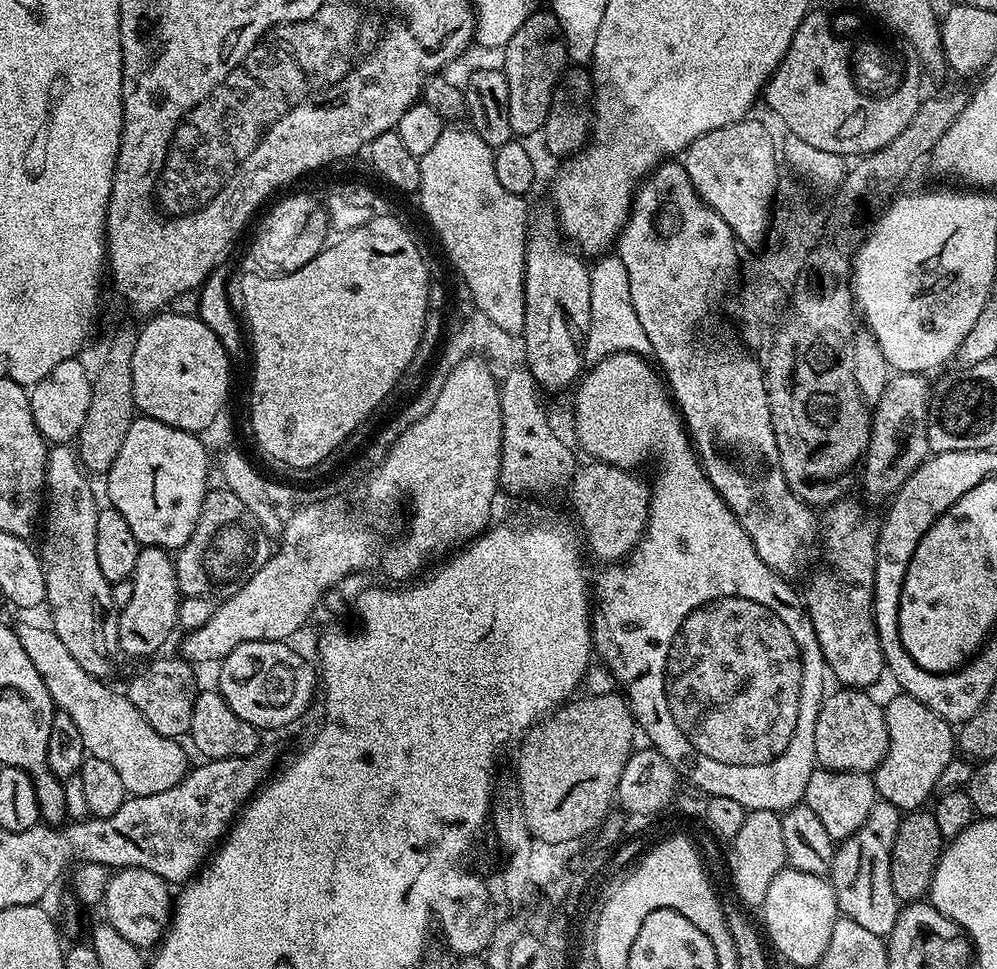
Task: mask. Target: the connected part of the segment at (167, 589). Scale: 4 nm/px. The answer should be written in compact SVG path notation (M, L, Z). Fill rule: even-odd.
M141 547L130 579L134 584L134 594L131 595L130 602L119 609L120 625L116 628L116 636L120 639L120 648L126 655L152 658L167 642L168 635L178 628L176 619L182 597L176 577L175 559L167 548Z

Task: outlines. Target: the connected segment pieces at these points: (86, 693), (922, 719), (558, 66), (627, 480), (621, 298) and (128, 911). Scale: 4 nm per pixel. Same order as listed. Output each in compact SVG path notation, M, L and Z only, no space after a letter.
M24 624L19 625L18 631L22 648L26 650L26 654L30 654L30 662L34 662L34 670L38 670L38 674L44 680L53 705L59 711L61 708L72 719L72 724L80 735L77 736L79 743L83 744L85 753L108 762L122 778L122 785L128 794L132 796L158 794L162 790L170 790L180 782L184 773L189 771L190 763L188 764L183 750L180 749L179 739L158 734L158 730L150 722L146 722L146 718L129 702L123 691L115 692L114 689L107 688L104 685L107 683L101 677L92 676L86 670L82 670L82 666L74 662L70 650L62 646L62 638L58 638L58 634L52 631L51 627L39 628L36 624Z
M897 695L883 705L889 744L884 760L874 771L876 794L901 810L923 809L928 795L937 791L942 770L954 759L954 728L922 702Z
M551 10L532 12L530 18L518 26L518 34L504 45L502 55L502 71L510 90L510 126L513 133L520 138L528 138L524 136L532 136L535 132L537 135L544 127L548 111L552 109L556 85L569 63L568 47L564 45L558 18Z
M589 461L588 465L577 467L568 487L570 502L580 522L585 543L606 562L618 562L625 559L638 545L648 525L649 506L651 504L651 487L637 473L618 467L616 464Z
M601 255L591 265L590 271L592 274L590 278L590 330L584 347L585 365L597 364L598 361L605 360L606 357L612 356L616 352L647 353L650 345L646 338L646 330L642 328L642 322L638 322L638 314L634 310L634 302L630 296L630 274L624 263L620 261L619 255Z
M122 868L109 875L102 911L108 915L105 916L107 923L112 924L118 930L118 934L122 934L122 938L126 938L126 942L135 944L141 950L148 950L148 947L151 949L161 943L171 921L174 911L174 896L168 891L170 891L168 881L162 879L158 874L154 874L145 868Z

